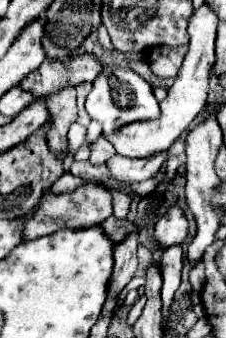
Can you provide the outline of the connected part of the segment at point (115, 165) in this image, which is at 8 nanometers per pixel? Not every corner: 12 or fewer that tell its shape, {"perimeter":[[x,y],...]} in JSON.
{"perimeter":[[167,151],[141,159],[113,155],[107,167],[123,183],[151,179]]}

